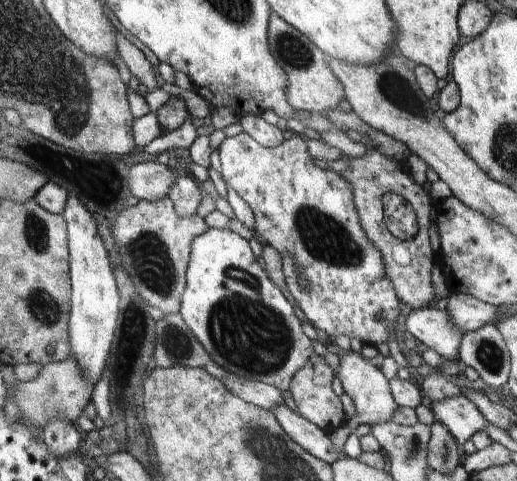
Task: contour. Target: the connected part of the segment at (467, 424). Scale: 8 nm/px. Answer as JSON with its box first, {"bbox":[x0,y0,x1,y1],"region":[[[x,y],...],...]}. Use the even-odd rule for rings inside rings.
{"bbox":[430,394,489,461],"region":[[[462,394],[458,397],[447,397],[439,402],[430,401],[430,403],[435,419],[443,423],[457,441],[458,458],[459,461],[463,461],[464,443],[478,431],[486,431],[489,421],[483,417],[477,405]]]}

